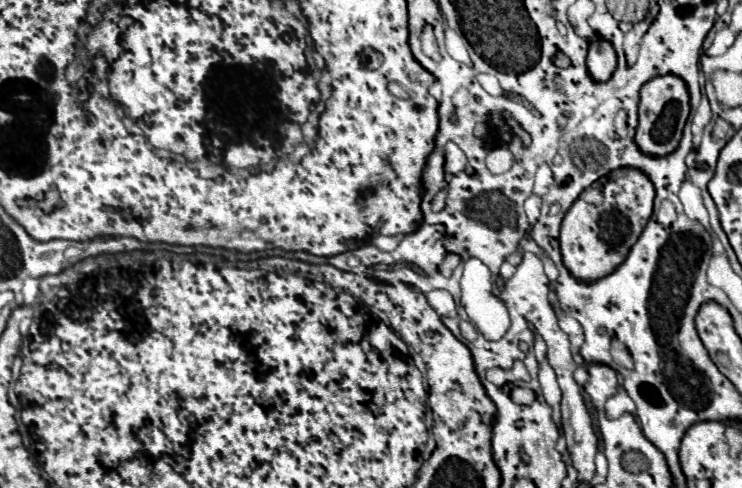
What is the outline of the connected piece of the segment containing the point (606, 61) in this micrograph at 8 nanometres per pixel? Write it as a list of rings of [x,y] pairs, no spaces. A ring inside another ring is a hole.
[[[590,40],[586,66],[588,66],[588,74],[590,74],[592,80],[596,80],[596,82],[610,80],[612,72],[616,70],[614,48],[604,40]]]

